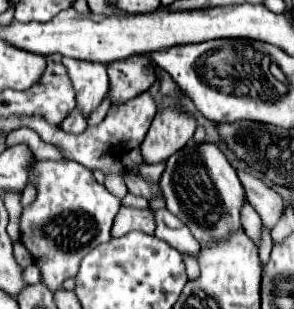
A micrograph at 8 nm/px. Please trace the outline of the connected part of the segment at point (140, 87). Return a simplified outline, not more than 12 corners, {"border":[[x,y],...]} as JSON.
{"border":[[145,56],[111,62],[111,104],[147,92],[155,82]]}

